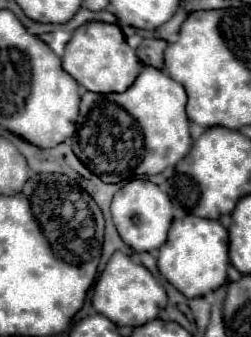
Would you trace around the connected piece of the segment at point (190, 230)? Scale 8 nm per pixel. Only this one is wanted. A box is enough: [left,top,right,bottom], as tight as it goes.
[158,214,228,298]

